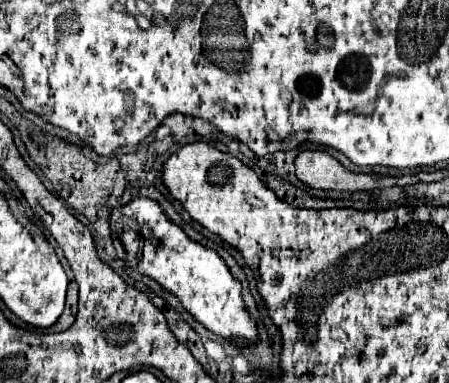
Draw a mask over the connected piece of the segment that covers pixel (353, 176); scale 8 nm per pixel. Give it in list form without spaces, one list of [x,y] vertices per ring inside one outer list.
[[[319,150],[299,152],[295,158],[295,174],[303,184],[314,189],[356,192],[378,187],[374,175],[349,172],[337,158]]]

